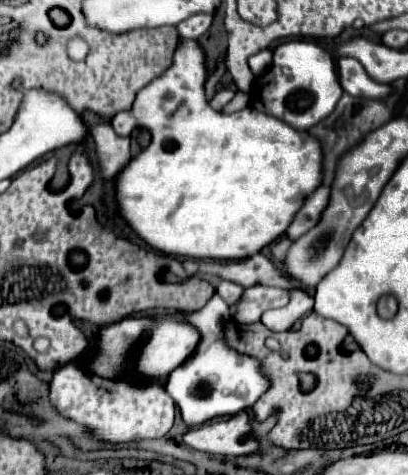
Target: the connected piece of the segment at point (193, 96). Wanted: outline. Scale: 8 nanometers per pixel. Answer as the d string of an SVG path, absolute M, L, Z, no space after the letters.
M180 40L174 62L162 76L144 86L132 108L116 114L110 124L118 136L130 136L136 128L148 128L152 140L138 156L116 174L116 204L122 220L154 250L170 256L200 260L244 258L260 252L266 244L284 234L288 220L300 210L304 196L320 186L322 150L308 132L296 132L282 120L244 108L238 114L222 114L210 108L204 84L208 80L206 54L196 40Z

